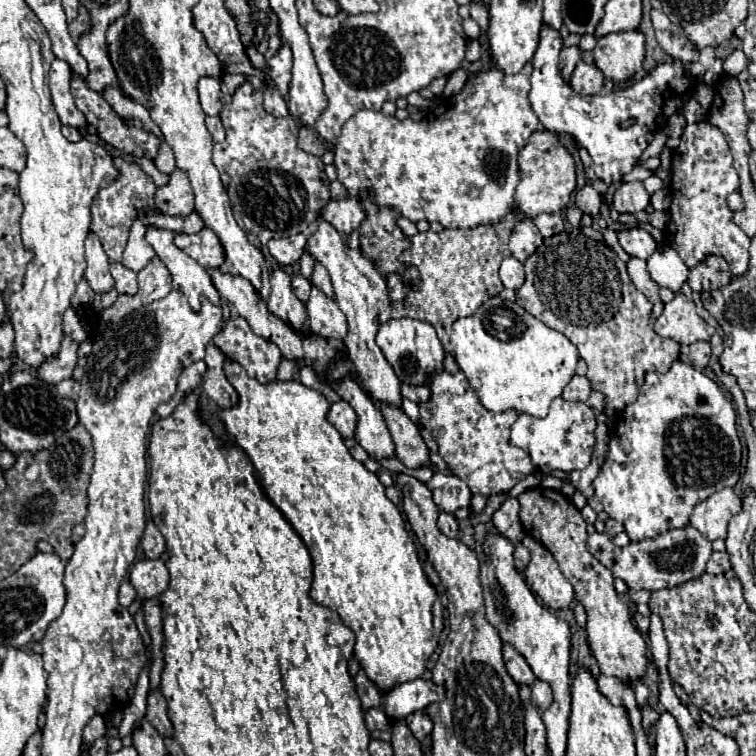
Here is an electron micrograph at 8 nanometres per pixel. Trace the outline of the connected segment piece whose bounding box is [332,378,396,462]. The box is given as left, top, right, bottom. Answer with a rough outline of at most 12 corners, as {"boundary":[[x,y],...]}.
{"boundary":[[352,380],[332,388],[358,414],[356,442],[372,460],[396,456],[384,416]]}

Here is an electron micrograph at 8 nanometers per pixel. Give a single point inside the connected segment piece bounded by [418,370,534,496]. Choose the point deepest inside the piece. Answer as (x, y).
(474, 444)

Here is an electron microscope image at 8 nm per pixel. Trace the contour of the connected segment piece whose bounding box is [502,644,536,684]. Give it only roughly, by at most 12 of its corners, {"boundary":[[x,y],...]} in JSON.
{"boundary":[[504,644],[508,674],[518,684],[536,680],[532,668],[512,648]]}

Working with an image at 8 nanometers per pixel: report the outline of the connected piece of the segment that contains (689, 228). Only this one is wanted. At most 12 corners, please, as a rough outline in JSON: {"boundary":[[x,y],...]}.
{"boundary":[[688,124],[672,150],[664,242],[688,268],[722,256],[738,278],[750,238],[720,128]]}

